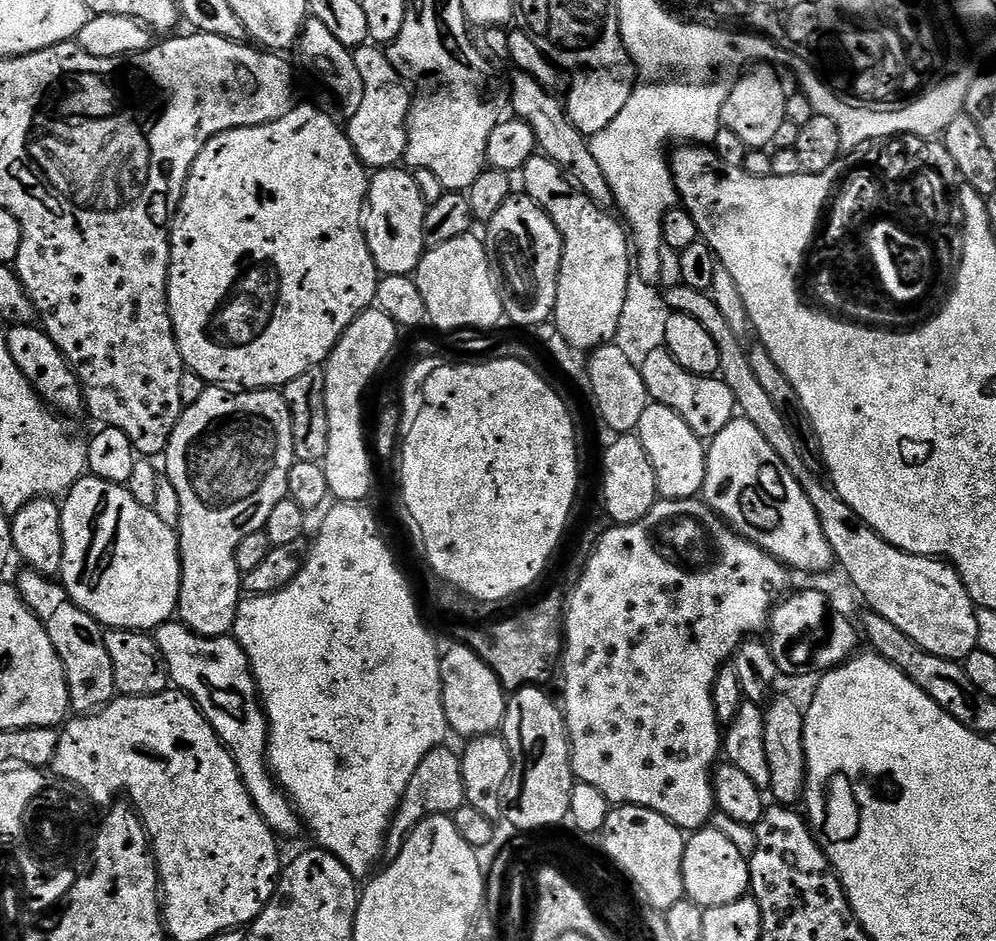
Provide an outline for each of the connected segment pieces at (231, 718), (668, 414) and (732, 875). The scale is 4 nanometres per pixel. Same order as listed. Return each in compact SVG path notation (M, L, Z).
M179 622L160 625L155 629L154 639L168 664L171 683L196 703L216 731L217 738L228 747L258 814L262 814L277 837L296 836L302 832L300 813L289 800L288 793L276 783L268 766L268 717L256 691L252 667L239 642L231 635L199 636Z
M649 402L646 410L642 410L642 418L638 418L638 426L635 435L639 436L642 446L646 450L646 458L650 458L650 466L654 466L654 478L656 479L656 495L660 500L694 500L697 499L704 491L704 483L706 482L706 466L708 465L708 450L705 441L698 438L698 434L694 434L694 430L690 430L690 426L686 426L686 422L682 422L682 418L678 418L678 414L674 414L674 410L670 410L670 406L662 406L655 402Z
M705 826L689 835L684 845L684 894L693 900L699 908L726 906L726 902L738 902L750 892L749 857L735 848L734 842L726 838L726 834L718 834L718 830Z

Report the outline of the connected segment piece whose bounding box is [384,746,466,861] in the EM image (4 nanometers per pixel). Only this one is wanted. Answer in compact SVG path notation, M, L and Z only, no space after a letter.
M448 746L432 749L426 758L414 770L414 778L406 786L402 794L400 804L396 808L396 815L392 818L392 824L388 828L388 839L384 842L384 856L389 861L398 858L402 846L408 841L408 836L428 815L452 816L459 808L465 807L464 779L462 778L462 766L460 756L452 753Z

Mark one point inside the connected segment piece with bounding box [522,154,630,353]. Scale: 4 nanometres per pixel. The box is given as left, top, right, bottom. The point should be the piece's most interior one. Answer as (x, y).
(592, 286)

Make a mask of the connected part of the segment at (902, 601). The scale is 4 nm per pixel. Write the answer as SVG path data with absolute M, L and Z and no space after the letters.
M677 283L662 299L673 313L681 312L698 322L706 329L706 334L714 338L714 346L718 346L718 376L730 386L730 394L734 394L736 407L743 419L754 422L754 427L770 442L774 454L794 474L794 478L802 486L806 498L810 498L810 506L814 506L814 514L818 514L818 522L822 522L822 530L826 534L826 542L830 542L832 554L837 565L844 567L848 580L860 591L867 607L877 612L886 622L890 622L902 634L906 634L918 646L922 646L930 654L941 656L947 660L963 661L971 652L977 651L978 622L972 616L972 608L968 608L968 596L964 596L964 588L956 584L956 576L948 572L948 568L940 568L938 564L928 564L927 560L908 560L908 556L900 556L900 552L892 552L892 548L884 548L880 544L879 535L872 536L874 530L863 524L842 502L842 498L817 473L805 466L798 446L790 434L790 426L778 414L773 400L766 395L766 390L754 378L754 370L750 366L750 358L745 343L734 336L725 316L715 306L708 292L699 292L690 286Z

